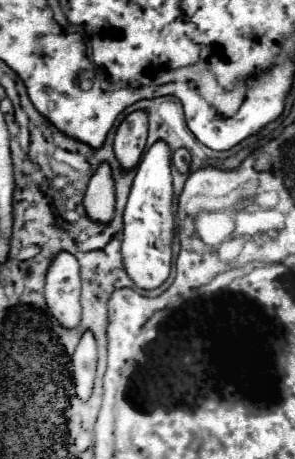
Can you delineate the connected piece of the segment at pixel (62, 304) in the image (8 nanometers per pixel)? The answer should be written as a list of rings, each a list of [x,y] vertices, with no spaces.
[[[59,253],[47,271],[45,299],[51,315],[65,329],[75,329],[81,323],[79,307],[79,263],[71,253]]]

